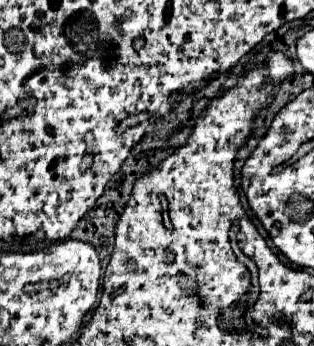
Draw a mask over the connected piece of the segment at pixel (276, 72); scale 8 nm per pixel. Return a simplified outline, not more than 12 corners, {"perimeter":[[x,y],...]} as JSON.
{"perimeter":[[273,52],[267,70],[281,84],[293,74],[293,62],[283,52]]}

